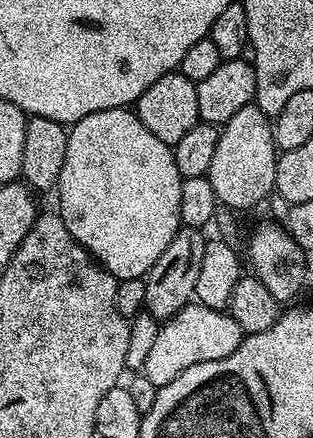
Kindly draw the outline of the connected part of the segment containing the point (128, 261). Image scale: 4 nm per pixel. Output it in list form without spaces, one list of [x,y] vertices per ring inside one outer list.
[[[130,108],[92,112],[92,116],[84,116],[84,120],[73,123],[69,127],[66,139],[68,140],[68,148],[64,152],[64,168],[60,168],[60,180],[56,187],[56,195],[58,194],[56,213],[64,220],[64,228],[68,228],[70,235],[112,277],[119,280],[123,278],[145,278],[146,273],[152,268],[152,264],[156,264],[156,260],[160,260],[160,252],[164,252],[164,248],[168,248],[168,244],[172,244],[172,236],[176,236],[176,232],[182,226],[180,220],[180,188],[183,178],[176,168],[173,149],[168,144],[164,144],[164,140],[156,140],[156,136],[152,136],[152,132],[148,132],[148,128],[144,128],[144,124],[138,119],[137,113]]]

